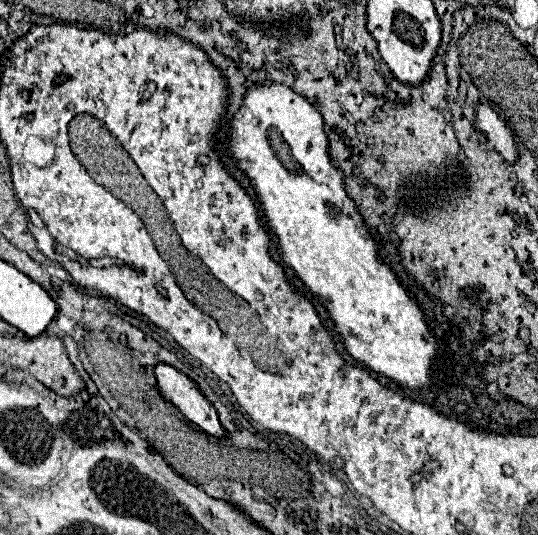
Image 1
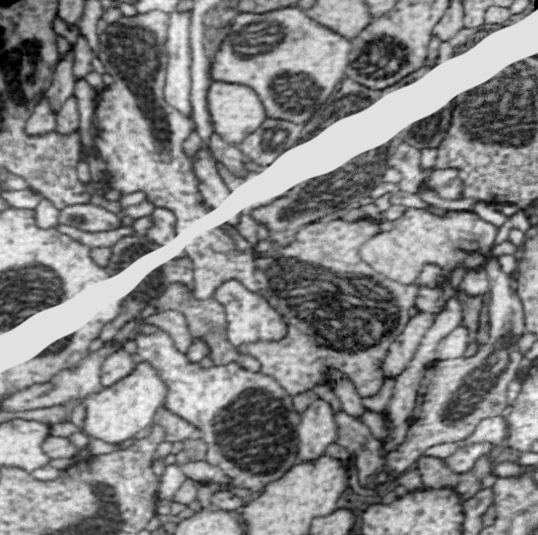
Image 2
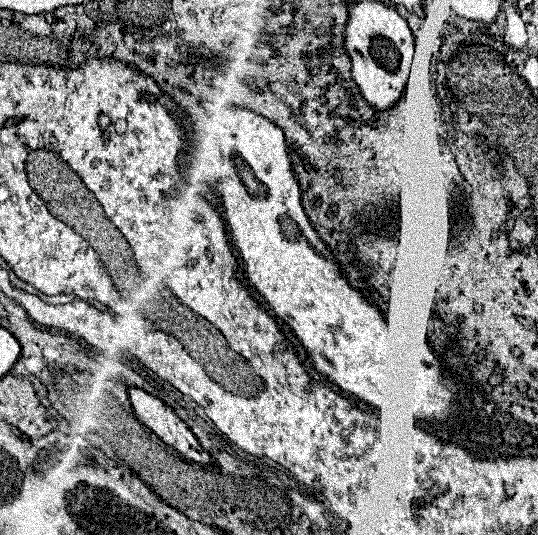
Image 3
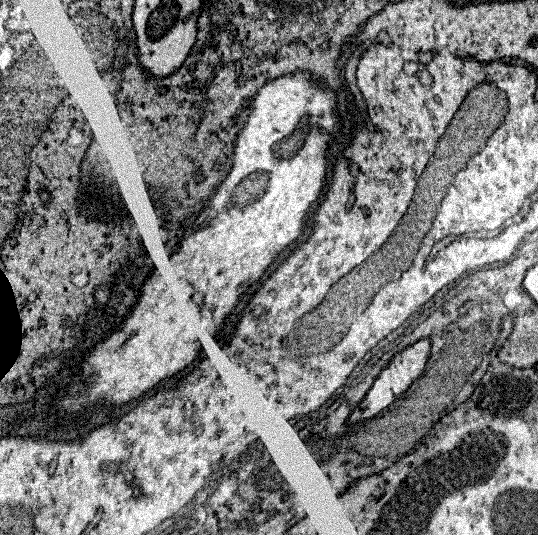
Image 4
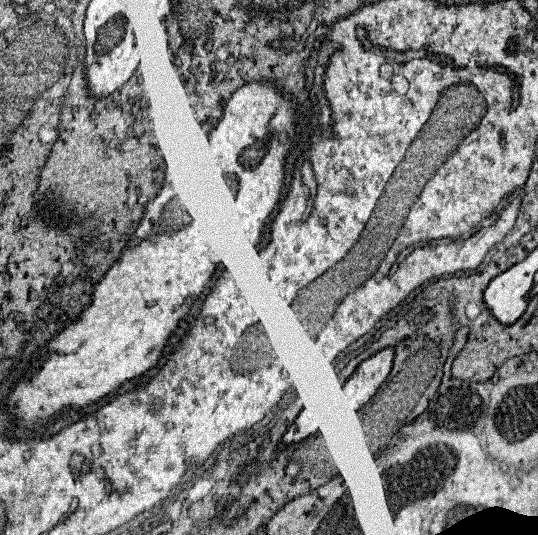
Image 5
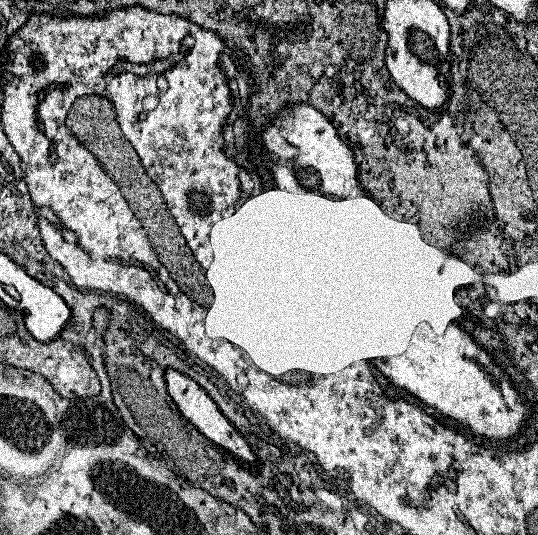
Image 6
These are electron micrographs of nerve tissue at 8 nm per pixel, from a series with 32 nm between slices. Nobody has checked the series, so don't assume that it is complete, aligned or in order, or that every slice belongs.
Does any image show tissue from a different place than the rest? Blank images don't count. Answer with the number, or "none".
2

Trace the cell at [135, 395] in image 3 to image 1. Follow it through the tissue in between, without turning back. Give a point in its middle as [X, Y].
[176, 385]

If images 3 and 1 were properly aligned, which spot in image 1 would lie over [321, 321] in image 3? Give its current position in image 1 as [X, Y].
[362, 304]

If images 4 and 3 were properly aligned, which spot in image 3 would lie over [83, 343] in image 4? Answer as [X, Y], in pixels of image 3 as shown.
[475, 369]

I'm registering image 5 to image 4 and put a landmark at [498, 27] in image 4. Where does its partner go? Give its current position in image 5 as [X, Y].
[476, 31]

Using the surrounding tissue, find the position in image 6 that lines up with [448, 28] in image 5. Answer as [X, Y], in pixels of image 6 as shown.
[102, 45]

